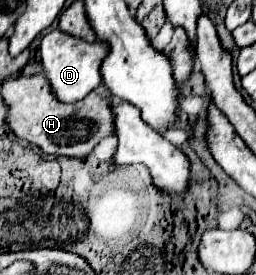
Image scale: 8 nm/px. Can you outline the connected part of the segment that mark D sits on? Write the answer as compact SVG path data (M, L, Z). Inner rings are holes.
M55 29L41 39L39 51L41 51L43 75L47 77L51 93L59 103L77 103L85 99L95 87L99 87L101 81L99 67L101 67L101 59L105 57L105 43L99 41L85 43L83 39L63 35L63 31Z

